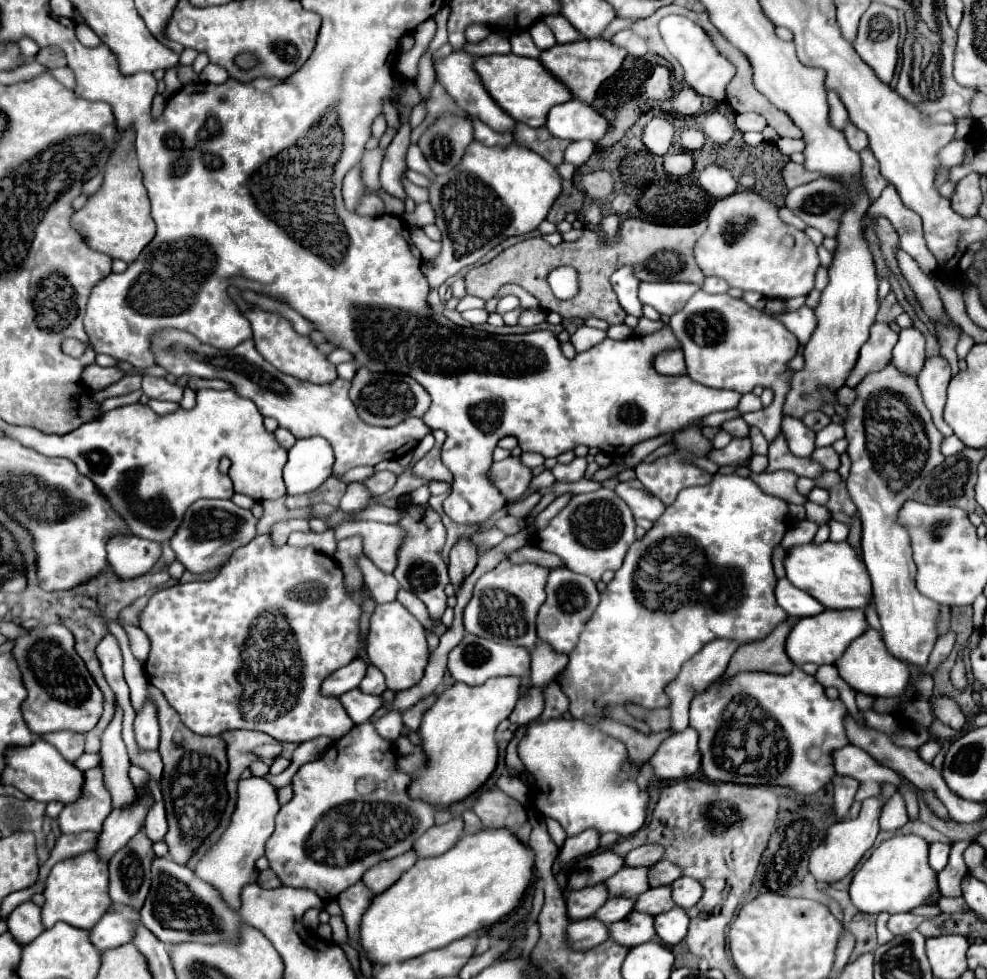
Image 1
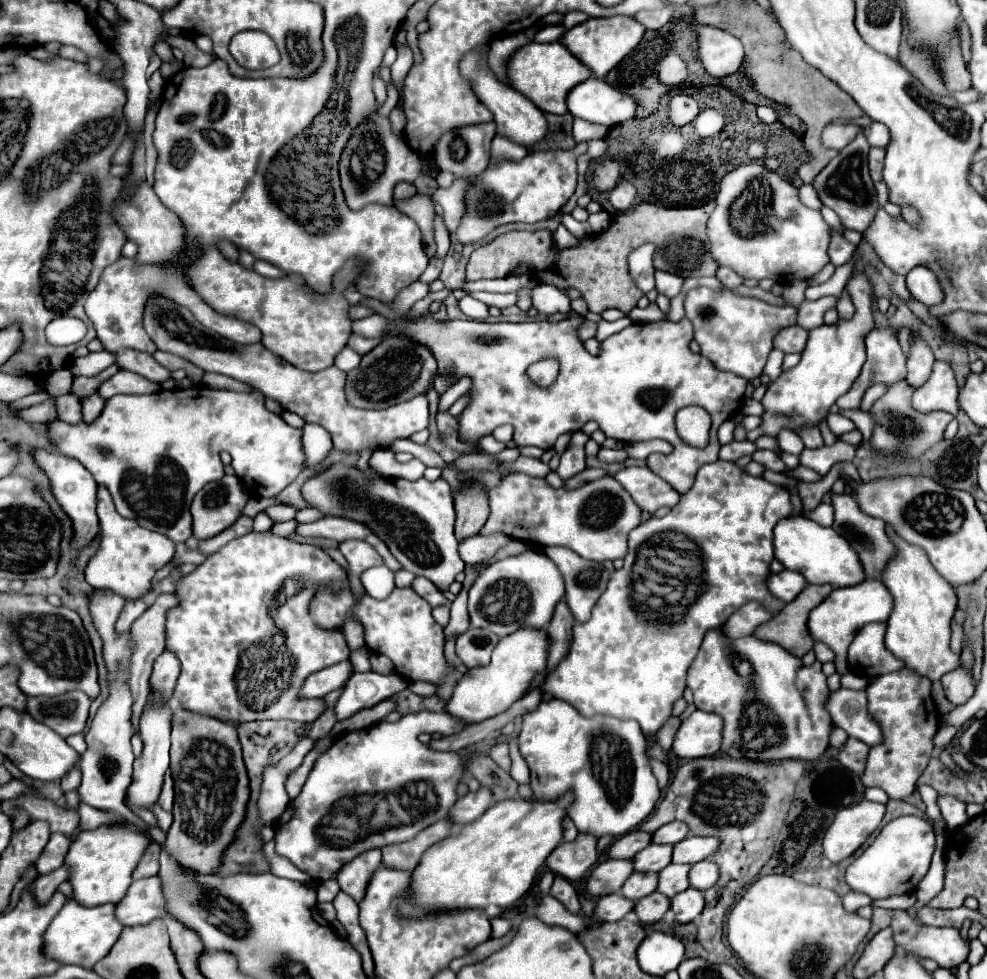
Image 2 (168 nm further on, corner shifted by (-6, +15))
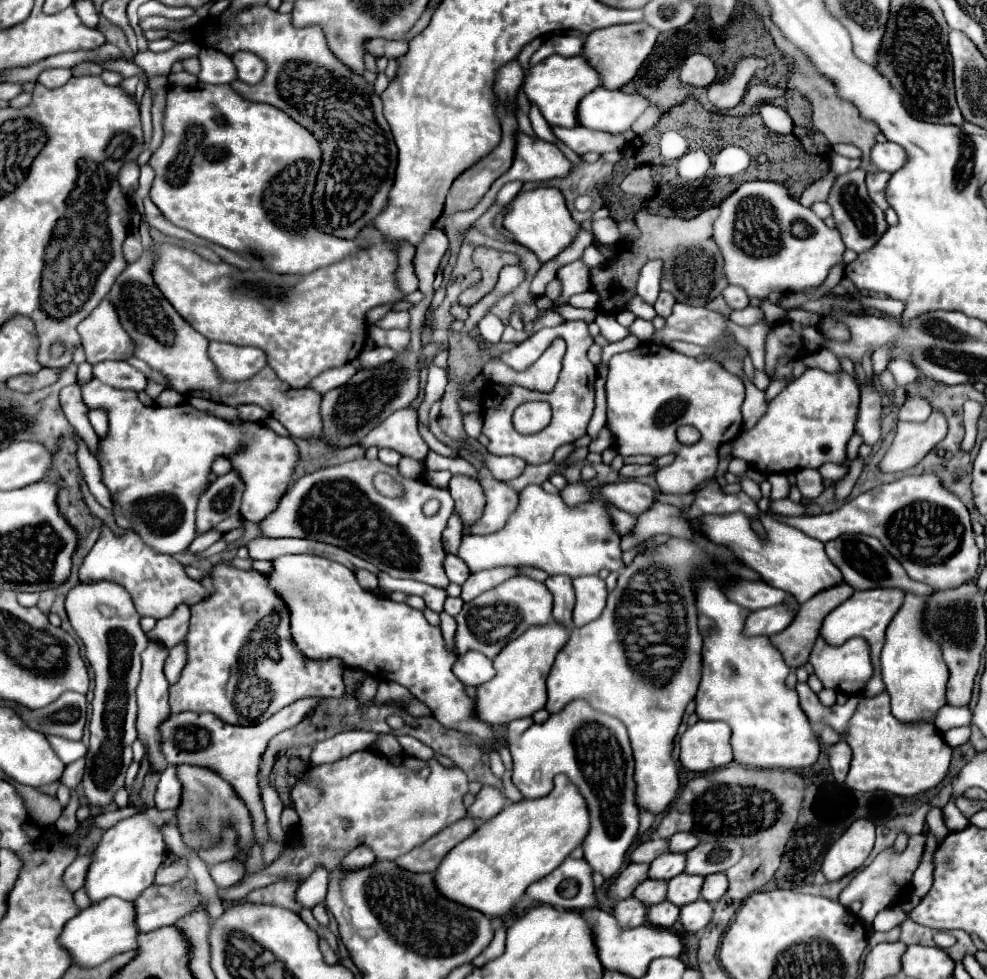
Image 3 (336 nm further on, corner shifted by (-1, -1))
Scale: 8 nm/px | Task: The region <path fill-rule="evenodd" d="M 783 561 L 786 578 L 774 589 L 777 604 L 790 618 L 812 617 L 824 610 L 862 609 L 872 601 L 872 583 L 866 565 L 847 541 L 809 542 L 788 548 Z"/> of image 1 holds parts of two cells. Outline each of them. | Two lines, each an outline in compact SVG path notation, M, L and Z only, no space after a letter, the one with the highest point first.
M847 541L809 542L788 548L783 561L786 579L811 595L824 610L862 609L872 601L872 583L866 565Z
M780 578L774 589L777 604L790 618L812 617L824 611L823 605L806 591L794 587L786 578Z

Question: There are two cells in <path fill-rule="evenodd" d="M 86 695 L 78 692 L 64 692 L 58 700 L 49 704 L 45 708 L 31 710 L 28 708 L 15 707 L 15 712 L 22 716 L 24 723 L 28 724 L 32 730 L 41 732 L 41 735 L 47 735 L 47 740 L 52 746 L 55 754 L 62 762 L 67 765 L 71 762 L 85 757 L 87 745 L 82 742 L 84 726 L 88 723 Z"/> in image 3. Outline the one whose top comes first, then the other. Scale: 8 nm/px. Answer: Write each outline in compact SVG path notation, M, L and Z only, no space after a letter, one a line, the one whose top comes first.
M64 692L58 700L45 708L31 710L15 707L24 723L41 735L62 736L69 740L82 739L84 726L88 723L86 695Z
M47 735L47 740L55 754L65 765L85 757L88 750L87 745L82 742L82 739L69 740L62 736Z

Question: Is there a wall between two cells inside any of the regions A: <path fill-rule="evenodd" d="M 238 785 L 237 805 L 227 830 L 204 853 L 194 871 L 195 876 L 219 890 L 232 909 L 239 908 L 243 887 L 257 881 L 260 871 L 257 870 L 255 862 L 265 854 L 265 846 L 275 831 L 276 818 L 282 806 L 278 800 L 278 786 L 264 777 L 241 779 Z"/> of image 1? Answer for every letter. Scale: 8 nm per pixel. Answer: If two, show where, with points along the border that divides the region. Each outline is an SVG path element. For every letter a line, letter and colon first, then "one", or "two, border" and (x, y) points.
A: one

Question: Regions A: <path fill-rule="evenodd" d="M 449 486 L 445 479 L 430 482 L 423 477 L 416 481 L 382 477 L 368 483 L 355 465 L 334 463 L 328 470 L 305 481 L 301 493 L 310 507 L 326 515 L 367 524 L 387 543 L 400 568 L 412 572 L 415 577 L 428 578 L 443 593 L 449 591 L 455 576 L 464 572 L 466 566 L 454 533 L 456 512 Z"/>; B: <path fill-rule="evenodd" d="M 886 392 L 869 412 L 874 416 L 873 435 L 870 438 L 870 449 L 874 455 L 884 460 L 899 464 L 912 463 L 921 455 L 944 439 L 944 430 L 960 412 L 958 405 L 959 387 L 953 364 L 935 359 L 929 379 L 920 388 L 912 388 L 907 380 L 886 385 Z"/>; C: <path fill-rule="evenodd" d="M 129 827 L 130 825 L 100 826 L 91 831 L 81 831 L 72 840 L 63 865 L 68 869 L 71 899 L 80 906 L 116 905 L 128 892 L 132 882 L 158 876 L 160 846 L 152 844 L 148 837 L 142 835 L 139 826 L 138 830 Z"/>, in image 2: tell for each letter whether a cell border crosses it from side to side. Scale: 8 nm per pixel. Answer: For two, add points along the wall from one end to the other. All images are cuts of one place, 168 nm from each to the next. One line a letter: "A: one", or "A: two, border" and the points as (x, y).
A: one
B: two, border (915, 388), (911, 399), (911, 406), (914, 409), (919, 411), (944, 410), (954, 414)
C: two, border (151, 843), (142, 852), (136, 866), (132, 870), (131, 879), (133, 881)

